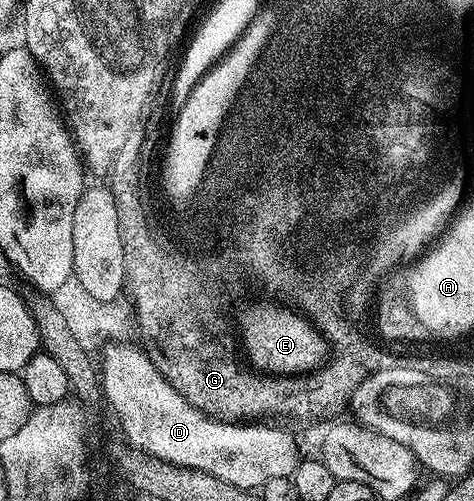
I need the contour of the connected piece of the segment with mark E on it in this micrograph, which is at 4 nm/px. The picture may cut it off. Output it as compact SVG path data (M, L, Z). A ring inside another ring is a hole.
M258 305L239 315L242 341L246 344L246 353L255 365L251 365L255 370L266 375L297 375L311 374L326 365L328 341L322 330L309 316L295 312L290 309L282 310L278 305Z

